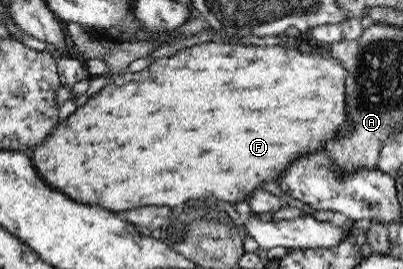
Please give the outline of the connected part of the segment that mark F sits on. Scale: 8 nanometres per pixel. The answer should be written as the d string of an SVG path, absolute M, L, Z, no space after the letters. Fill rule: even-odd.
M202 42L196 46L190 46L178 51L169 58L160 58L150 61L148 66L140 72L124 72L116 76L116 80L106 84L98 94L89 98L83 106L78 107L74 114L68 116L68 120L60 122L55 130L37 144L29 154L35 165L36 172L43 177L46 184L58 192L79 201L80 204L94 204L106 210L121 214L130 208L138 208L148 205L160 206L166 204L175 207L194 198L222 198L229 203L246 200L252 191L260 189L260 182L272 182L276 176L298 156L314 152L316 148L326 146L334 140L336 132L344 130L348 126L348 114L346 110L346 69L342 63L331 57L322 57L321 54L302 53L298 49L286 49L280 46L262 47L236 45L233 43Z

